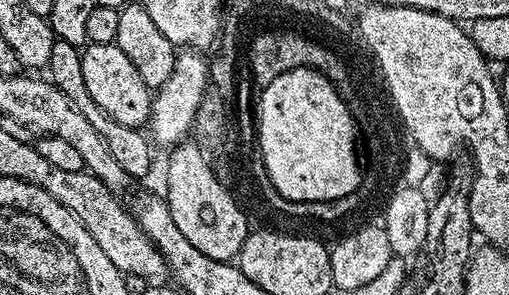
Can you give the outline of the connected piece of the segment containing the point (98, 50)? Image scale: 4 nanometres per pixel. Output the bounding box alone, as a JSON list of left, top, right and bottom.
[82,43,153,130]

